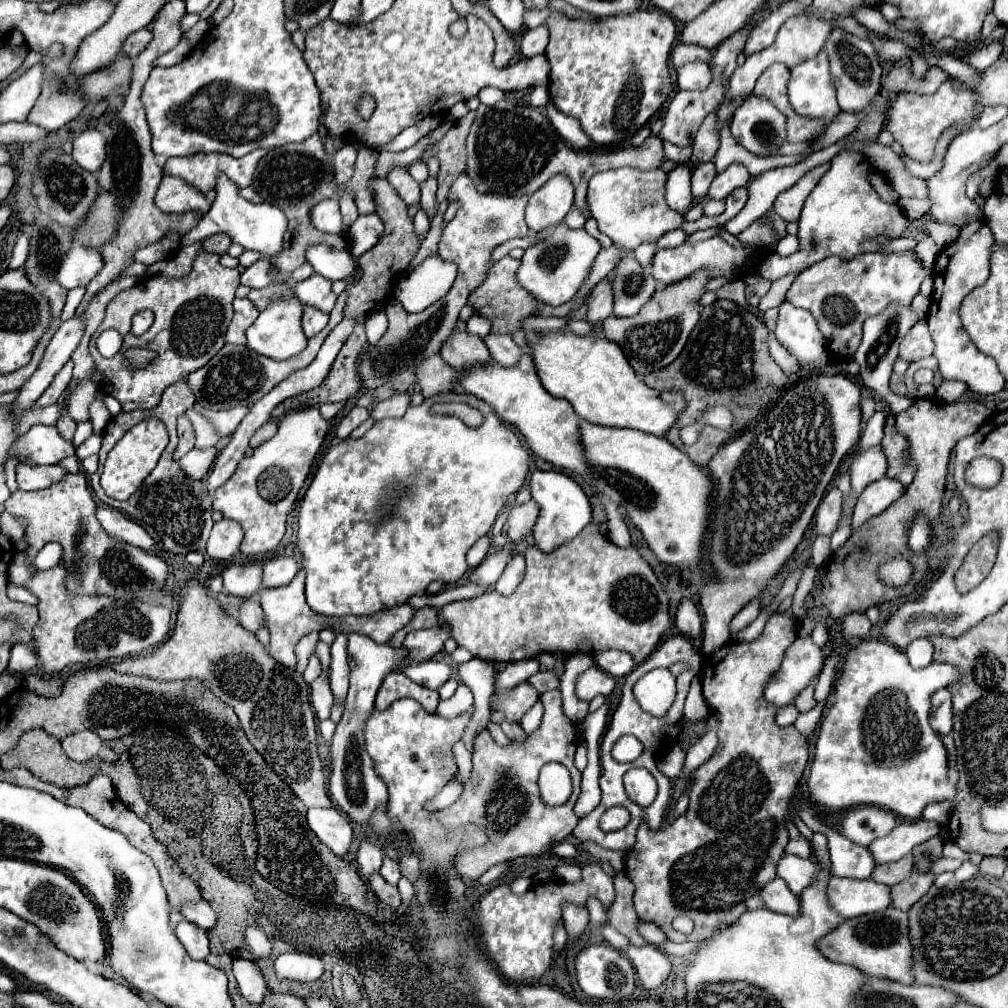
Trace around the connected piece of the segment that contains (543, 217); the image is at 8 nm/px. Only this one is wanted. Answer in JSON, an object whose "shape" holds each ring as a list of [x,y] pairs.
{"shape":[[[553,176],[545,186],[529,196],[527,226],[533,232],[557,226],[573,206],[573,186],[567,176]]]}

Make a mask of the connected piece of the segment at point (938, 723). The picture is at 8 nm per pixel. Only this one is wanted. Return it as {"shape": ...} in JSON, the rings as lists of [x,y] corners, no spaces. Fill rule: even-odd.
{"shape":[[[945,688],[937,690],[937,694],[931,696],[929,722],[937,734],[951,732],[951,694],[949,694],[949,690],[945,690]]]}

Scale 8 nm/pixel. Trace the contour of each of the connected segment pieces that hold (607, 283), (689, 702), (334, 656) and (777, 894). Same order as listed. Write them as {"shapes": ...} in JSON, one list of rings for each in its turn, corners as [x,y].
{"shapes":[[[[611,278],[601,280],[587,298],[587,322],[597,324],[613,314],[613,290]]],[[[698,675],[692,680],[687,700],[685,700],[685,718],[689,720],[705,720],[705,716],[709,714],[709,706],[701,690],[701,677]]],[[[337,634],[331,644],[331,666],[329,666],[331,690],[337,702],[343,702],[349,686],[349,658],[347,658],[347,636]]],[[[775,878],[773,882],[769,882],[761,890],[761,896],[765,900],[765,906],[769,910],[773,910],[773,912],[789,914],[789,916],[797,916],[801,912],[801,900],[799,900],[799,896],[791,894],[789,886],[781,878]]]]}

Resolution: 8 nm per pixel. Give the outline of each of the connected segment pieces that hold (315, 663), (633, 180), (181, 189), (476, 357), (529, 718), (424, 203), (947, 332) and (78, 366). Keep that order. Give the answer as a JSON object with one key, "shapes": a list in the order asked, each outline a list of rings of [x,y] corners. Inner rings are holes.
{"shapes":[[[[313,654],[313,656],[309,658],[309,666],[307,666],[307,670],[305,670],[303,678],[305,678],[305,682],[307,682],[307,684],[311,684],[319,674],[321,674],[321,662],[319,662],[319,656],[317,656],[317,654]]],[[[611,168],[595,174],[589,180],[589,192],[587,192],[587,204],[591,210],[591,216],[597,220],[599,230],[607,234],[615,246],[621,250],[635,250],[643,242],[655,242],[659,236],[663,236],[669,230],[683,228],[687,234],[693,234],[695,230],[705,230],[713,226],[723,226],[723,222],[735,218],[741,208],[747,202],[747,190],[737,188],[733,194],[727,196],[725,212],[715,218],[699,218],[699,222],[683,222],[681,214],[671,210],[665,200],[665,182],[667,174],[659,170],[639,170],[639,168]]],[[[163,176],[155,196],[155,204],[165,214],[185,214],[185,212],[205,214],[211,208],[211,204],[199,190],[191,188],[181,178],[169,178],[169,176]]],[[[453,332],[453,336],[441,348],[441,358],[449,366],[465,372],[469,372],[473,366],[485,366],[493,362],[485,342],[467,332]]],[[[539,700],[539,702],[537,702],[531,710],[527,710],[527,714],[523,716],[523,720],[521,720],[521,728],[525,728],[525,732],[531,734],[533,730],[539,728],[541,718],[543,718],[543,704],[541,704],[541,700]]],[[[429,178],[427,182],[421,184],[421,208],[427,212],[429,218],[435,218],[435,214],[437,214],[435,192],[437,192],[437,180]]],[[[967,224],[961,230],[959,238],[953,244],[949,244],[935,262],[935,278],[933,278],[935,290],[931,296],[931,310],[927,316],[929,332],[935,344],[933,356],[939,360],[941,376],[945,380],[961,380],[973,392],[1001,392],[1005,389],[1005,378],[999,372],[997,362],[991,356],[985,356],[983,352],[979,352],[977,346],[973,346],[959,318],[961,300],[973,288],[985,284],[989,278],[989,256],[991,256],[993,244],[995,244],[995,238],[987,224]]],[[[83,338],[81,344],[77,346],[77,350],[73,352],[71,360],[75,362],[75,368],[73,368],[73,380],[89,380],[91,374],[93,374],[93,368],[95,368],[95,362],[87,350],[89,346],[89,338]]]]}

